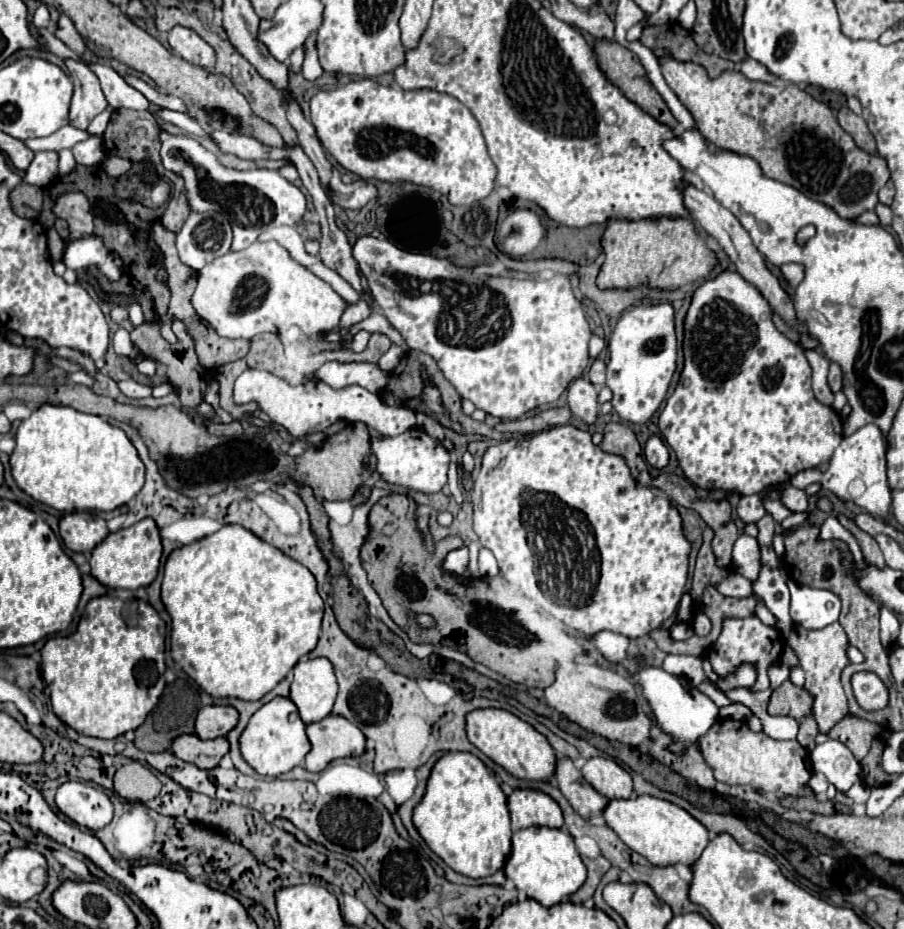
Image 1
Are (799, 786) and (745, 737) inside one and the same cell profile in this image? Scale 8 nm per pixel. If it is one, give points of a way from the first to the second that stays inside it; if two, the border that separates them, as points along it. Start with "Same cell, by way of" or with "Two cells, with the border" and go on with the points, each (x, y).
Same cell, by way of (778, 780)

